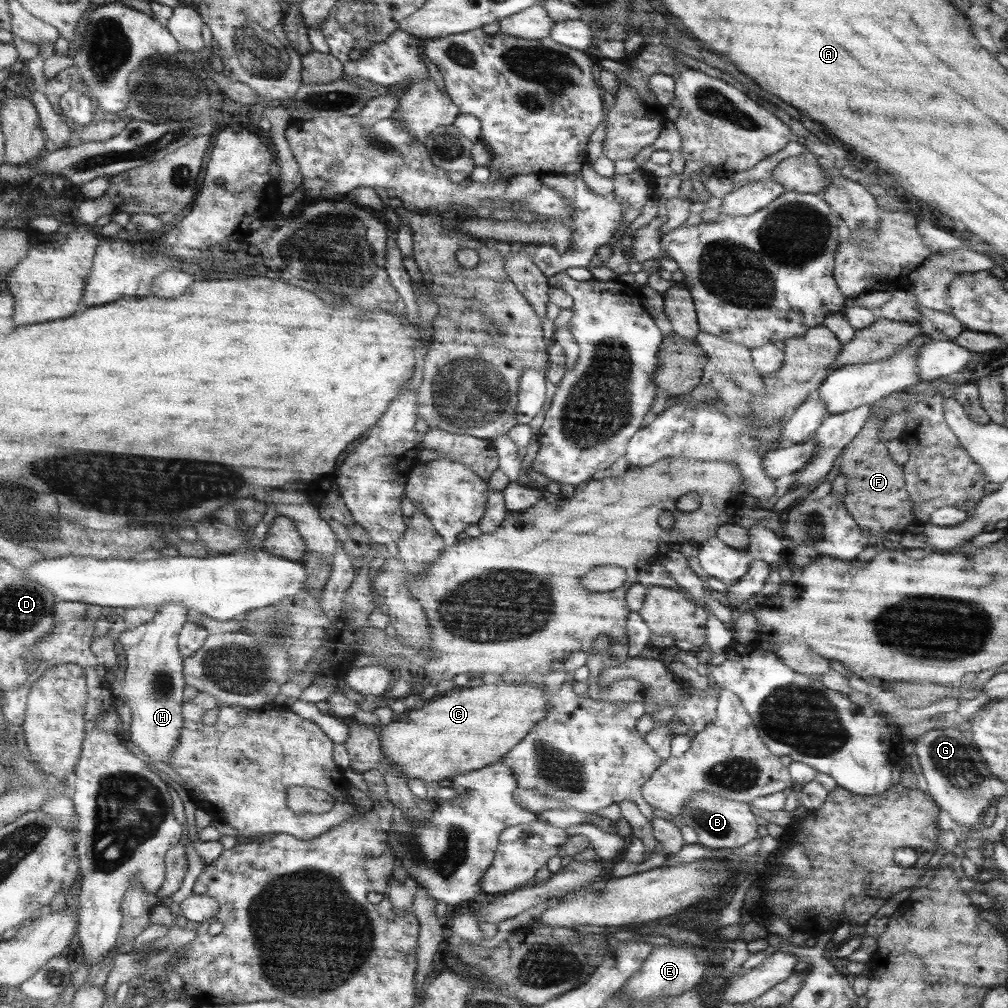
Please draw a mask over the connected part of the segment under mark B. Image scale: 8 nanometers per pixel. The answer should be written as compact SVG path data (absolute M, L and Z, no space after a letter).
M707 792L691 796L680 811L680 819L679 824L691 827L697 833L697 844L710 849L728 851L757 838L758 825L749 811L749 803L719 798Z

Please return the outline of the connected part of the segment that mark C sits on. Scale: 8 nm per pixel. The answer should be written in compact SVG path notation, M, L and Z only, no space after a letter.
M499 680L495 685L482 684L473 687L453 689L444 696L436 696L423 705L397 716L381 733L381 744L386 764L397 768L409 780L438 782L455 781L458 775L492 765L502 759L511 748L525 738L530 728L547 713L548 690L537 688L528 682L506 684Z

